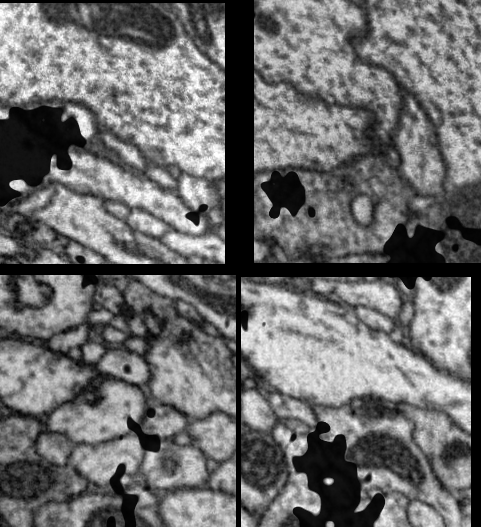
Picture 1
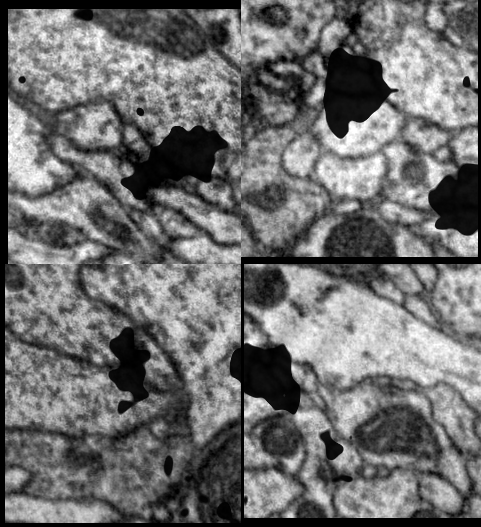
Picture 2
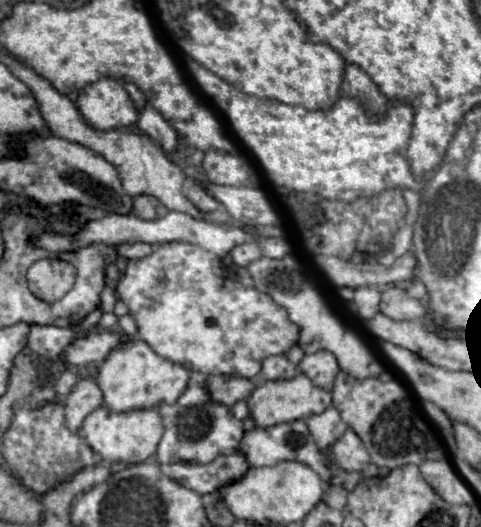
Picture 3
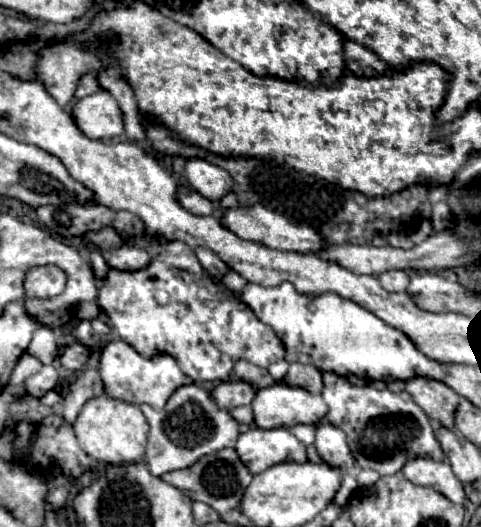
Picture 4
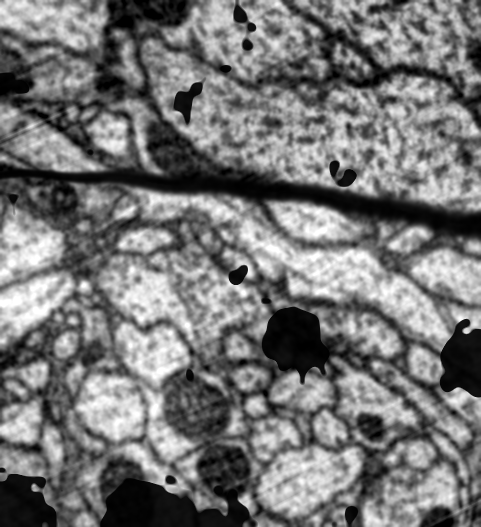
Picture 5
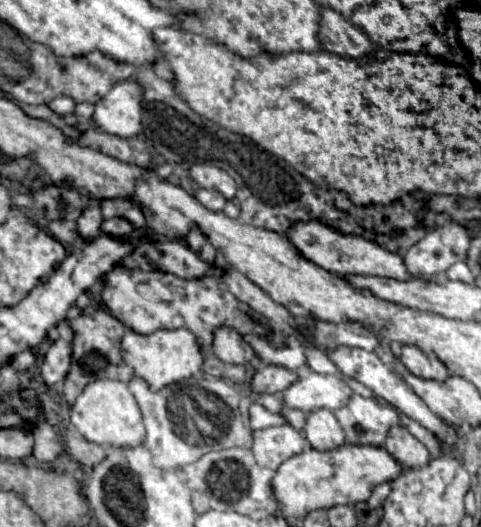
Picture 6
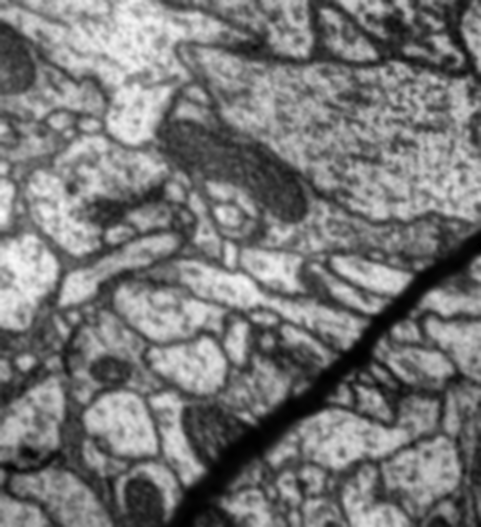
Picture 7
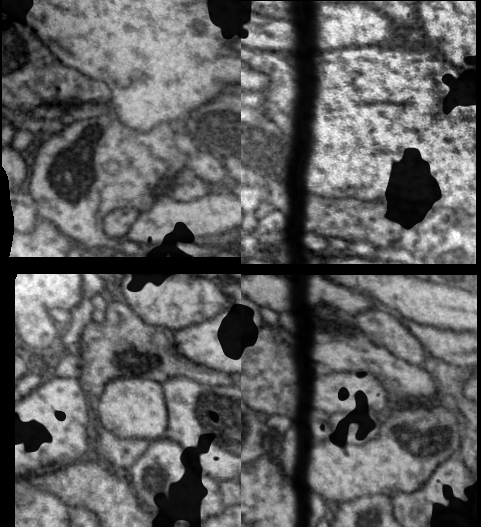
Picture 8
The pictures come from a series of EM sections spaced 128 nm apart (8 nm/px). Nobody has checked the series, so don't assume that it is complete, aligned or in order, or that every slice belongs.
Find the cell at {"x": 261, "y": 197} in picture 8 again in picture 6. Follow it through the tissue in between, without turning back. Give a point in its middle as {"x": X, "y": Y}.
{"x": 213, "y": 201}

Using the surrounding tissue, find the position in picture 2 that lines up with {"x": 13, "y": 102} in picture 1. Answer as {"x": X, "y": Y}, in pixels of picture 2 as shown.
{"x": 37, "y": 108}

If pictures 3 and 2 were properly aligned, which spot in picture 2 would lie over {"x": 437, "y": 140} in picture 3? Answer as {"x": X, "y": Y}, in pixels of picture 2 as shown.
{"x": 218, "y": 388}

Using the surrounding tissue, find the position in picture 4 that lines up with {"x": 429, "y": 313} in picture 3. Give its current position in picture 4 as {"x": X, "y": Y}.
{"x": 447, "y": 301}

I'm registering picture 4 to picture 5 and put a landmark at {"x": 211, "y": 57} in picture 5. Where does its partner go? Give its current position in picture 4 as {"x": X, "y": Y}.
{"x": 212, "y": 39}

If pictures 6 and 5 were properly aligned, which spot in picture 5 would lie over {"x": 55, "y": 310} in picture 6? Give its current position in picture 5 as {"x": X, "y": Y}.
{"x": 56, "y": 295}

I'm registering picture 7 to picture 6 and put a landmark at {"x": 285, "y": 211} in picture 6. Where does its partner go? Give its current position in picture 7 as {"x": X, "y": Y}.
{"x": 300, "y": 228}

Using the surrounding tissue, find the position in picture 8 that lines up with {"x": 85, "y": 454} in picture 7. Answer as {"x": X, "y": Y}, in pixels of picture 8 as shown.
{"x": 101, "y": 449}

